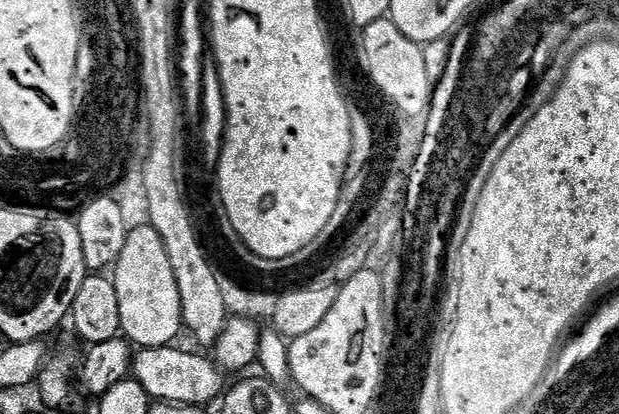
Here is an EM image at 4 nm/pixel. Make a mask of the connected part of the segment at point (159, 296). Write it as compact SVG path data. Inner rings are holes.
M150 225L134 226L111 271L119 299L119 317L124 338L138 348L168 347L183 331L179 286L159 233Z

